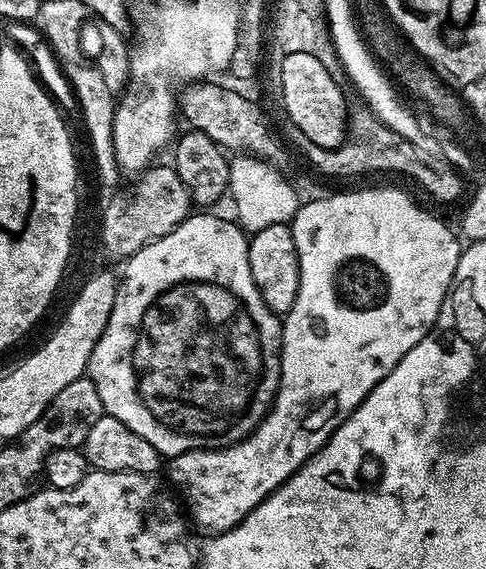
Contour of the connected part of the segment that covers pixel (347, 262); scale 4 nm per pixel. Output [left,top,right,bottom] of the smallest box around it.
[169,189,463,535]

